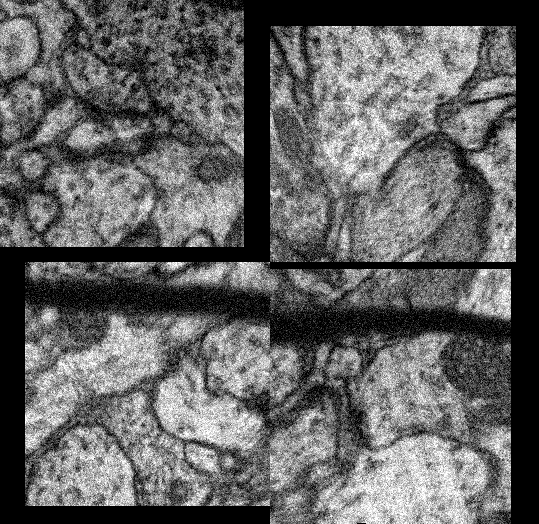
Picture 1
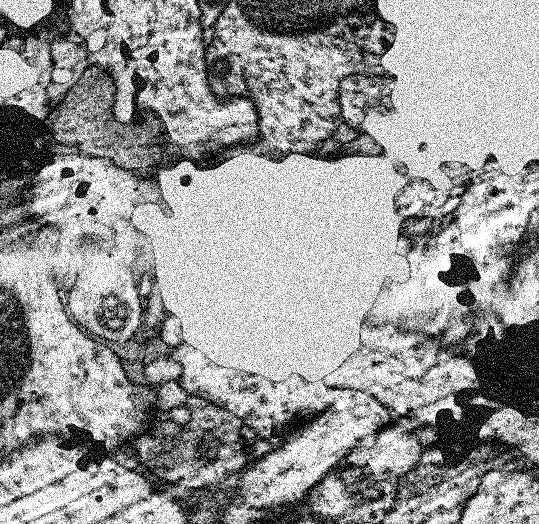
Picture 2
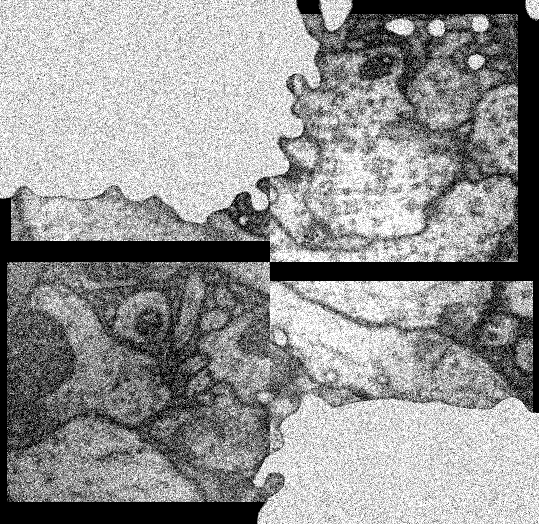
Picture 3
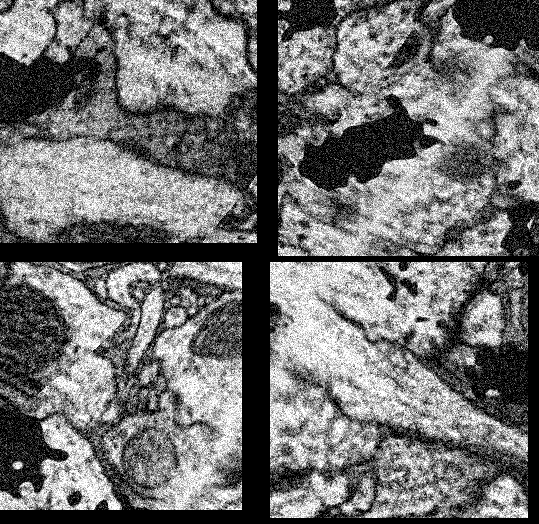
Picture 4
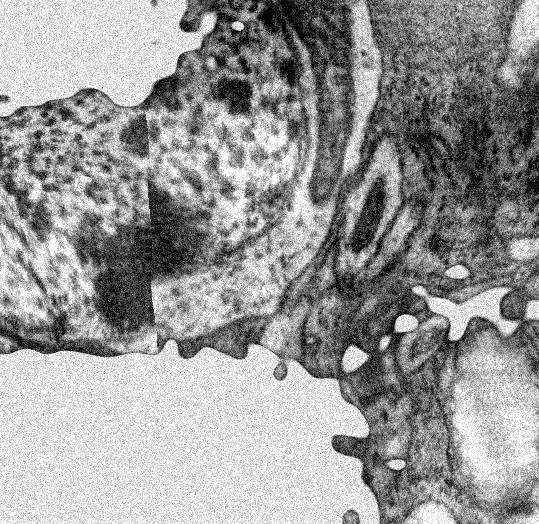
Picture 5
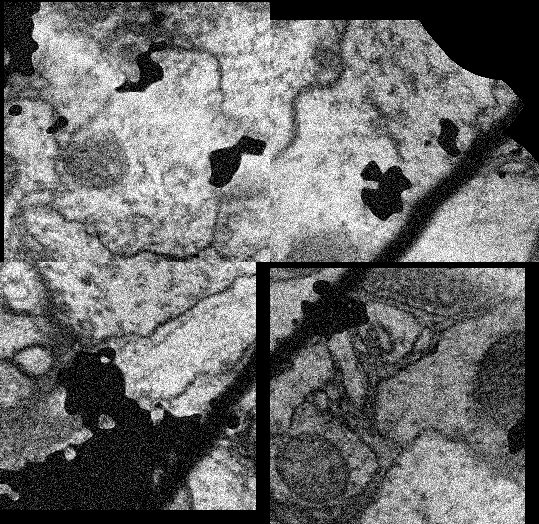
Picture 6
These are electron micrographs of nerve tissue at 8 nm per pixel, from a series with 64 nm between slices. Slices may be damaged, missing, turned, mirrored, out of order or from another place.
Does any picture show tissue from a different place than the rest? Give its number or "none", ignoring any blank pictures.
5

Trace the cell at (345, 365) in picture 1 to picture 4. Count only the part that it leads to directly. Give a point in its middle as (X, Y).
(148, 374)

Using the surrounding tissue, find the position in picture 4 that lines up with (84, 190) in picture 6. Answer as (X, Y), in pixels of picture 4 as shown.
(470, 191)

